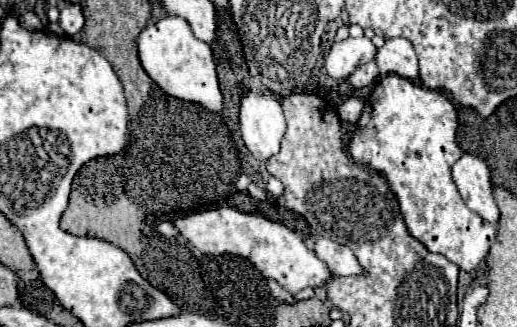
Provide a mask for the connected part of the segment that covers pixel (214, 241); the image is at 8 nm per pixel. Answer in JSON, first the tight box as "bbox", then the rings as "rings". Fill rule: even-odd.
{"bbox":[173,206,333,294],"rings":[[[223,206],[177,218],[173,224],[181,232],[181,236],[187,238],[203,254],[217,256],[231,252],[233,256],[249,258],[253,266],[263,272],[265,278],[275,278],[291,294],[307,286],[325,288],[325,284],[333,280],[333,272],[329,270],[329,266],[325,266],[325,262],[321,262],[317,254],[309,250],[293,230],[285,228],[283,224],[265,220],[259,214],[243,214],[235,208]]]}

